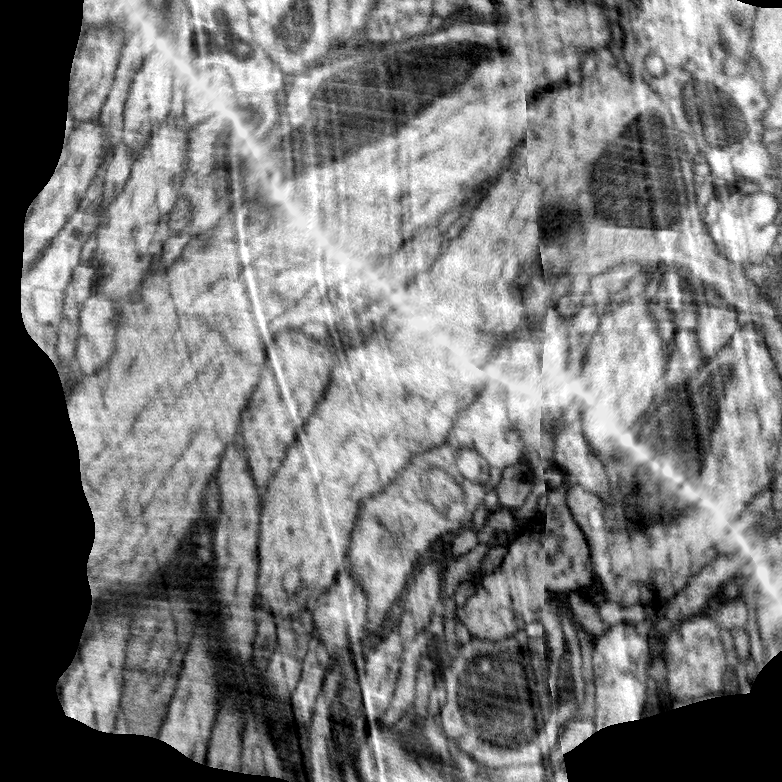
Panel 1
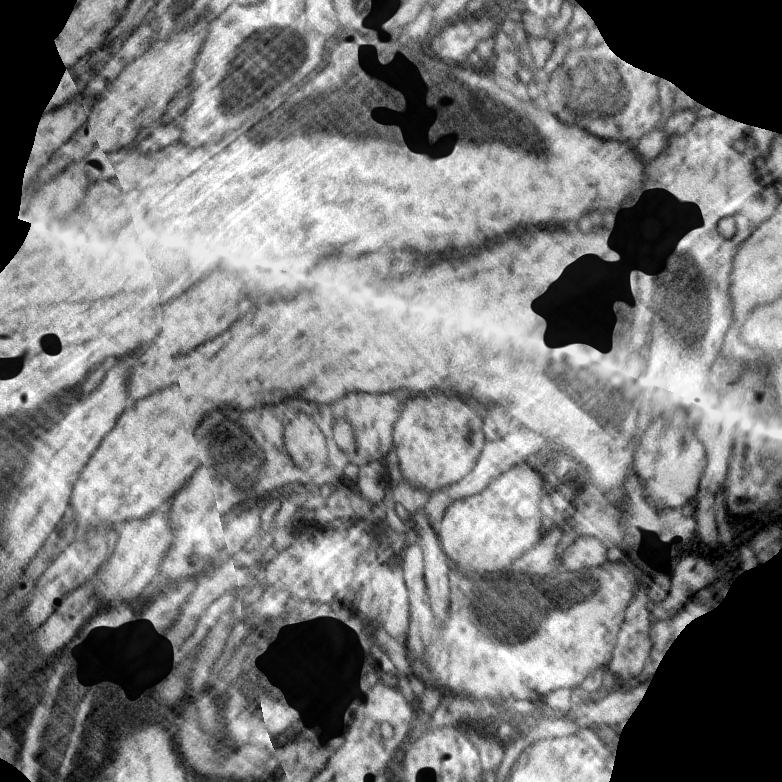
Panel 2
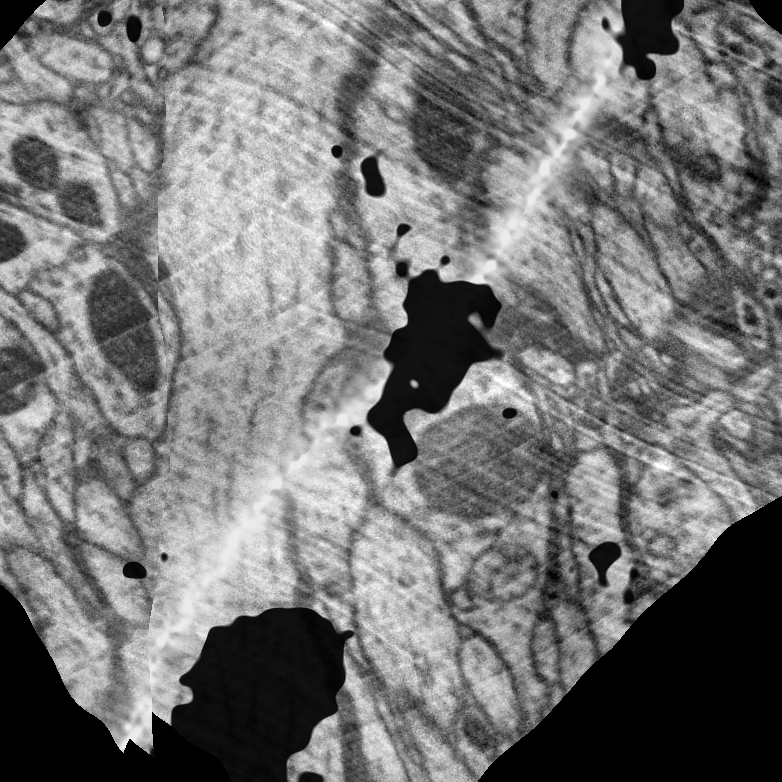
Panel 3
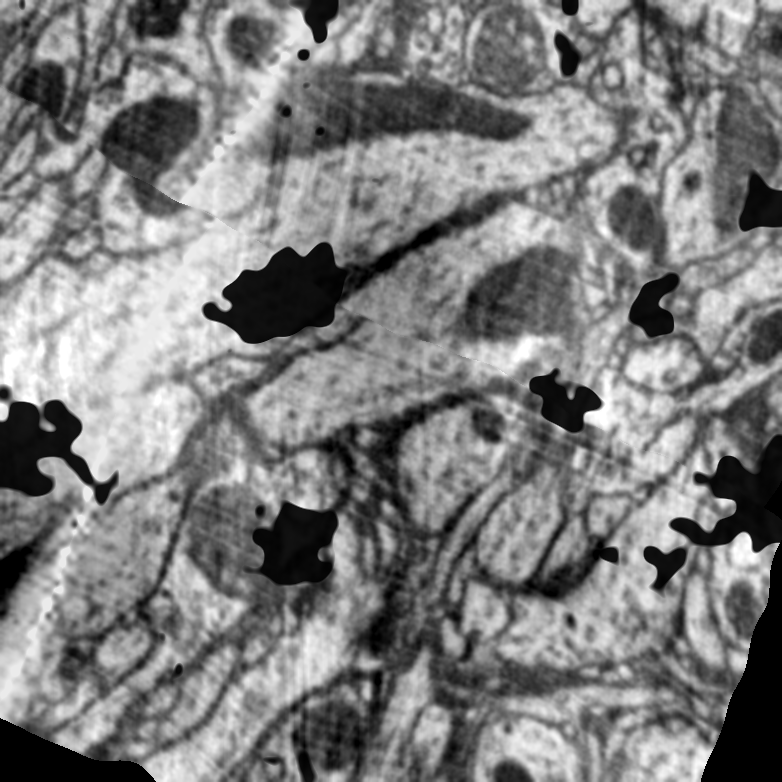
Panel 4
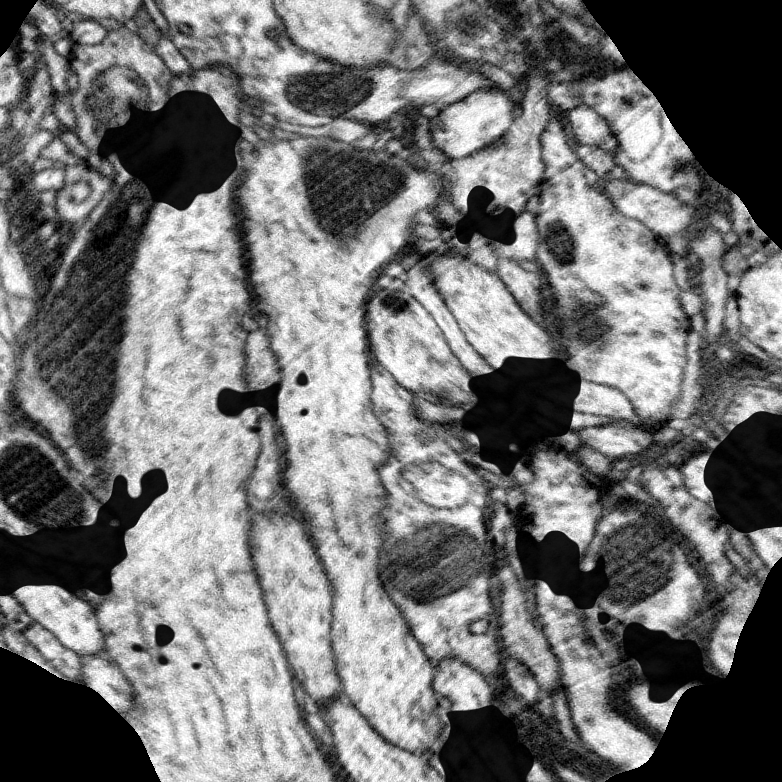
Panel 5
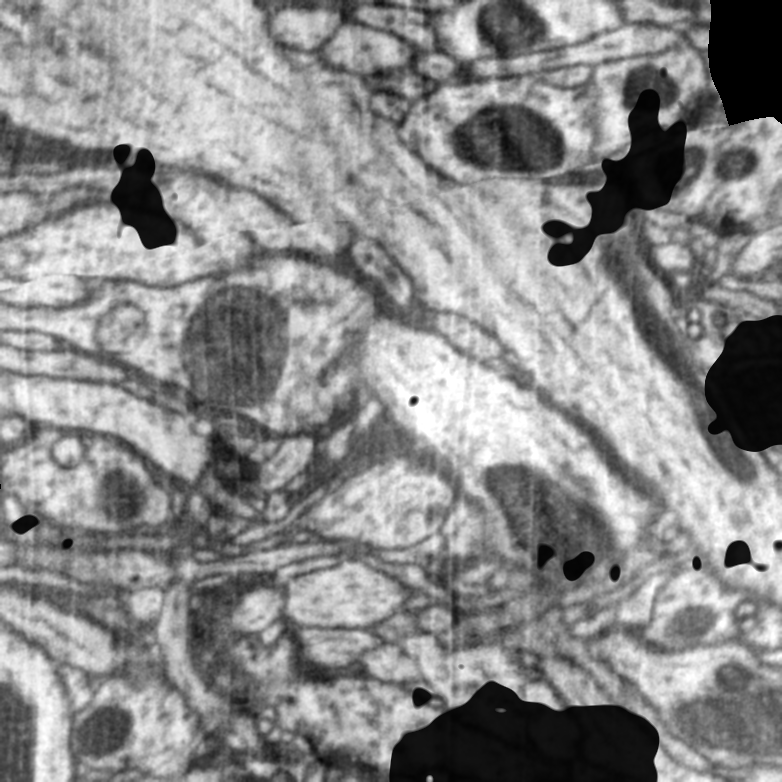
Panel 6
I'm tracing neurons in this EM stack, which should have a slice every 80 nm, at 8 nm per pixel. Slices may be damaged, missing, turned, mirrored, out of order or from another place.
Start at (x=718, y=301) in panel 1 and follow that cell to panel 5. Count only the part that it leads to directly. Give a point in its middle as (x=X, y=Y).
(x=522, y=243)

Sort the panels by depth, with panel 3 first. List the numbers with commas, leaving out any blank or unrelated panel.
3, 6, 4, 5, 2, 1

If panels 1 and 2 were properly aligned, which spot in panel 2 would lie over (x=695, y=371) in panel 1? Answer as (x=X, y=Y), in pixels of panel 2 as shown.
(x=556, y=569)

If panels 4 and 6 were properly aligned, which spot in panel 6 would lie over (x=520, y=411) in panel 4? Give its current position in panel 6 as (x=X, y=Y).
(x=458, y=537)

